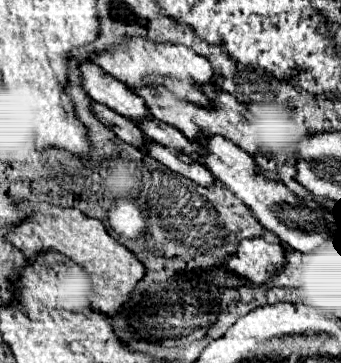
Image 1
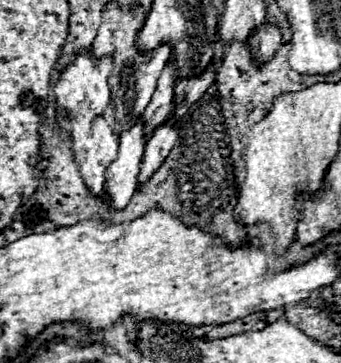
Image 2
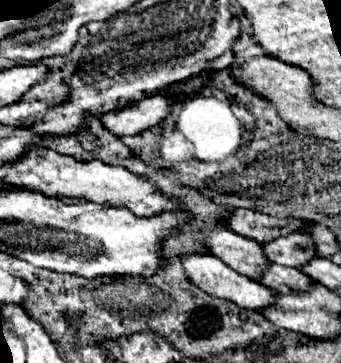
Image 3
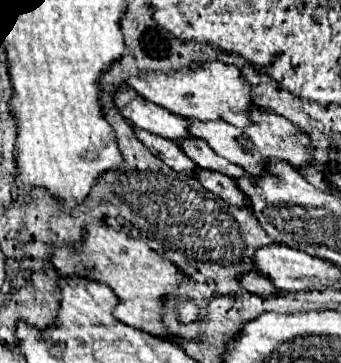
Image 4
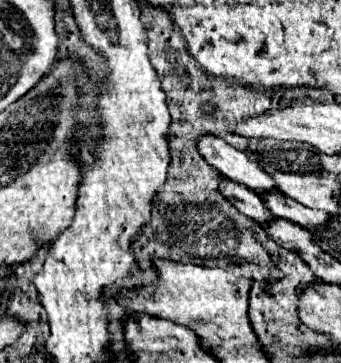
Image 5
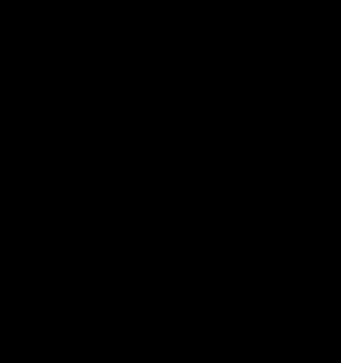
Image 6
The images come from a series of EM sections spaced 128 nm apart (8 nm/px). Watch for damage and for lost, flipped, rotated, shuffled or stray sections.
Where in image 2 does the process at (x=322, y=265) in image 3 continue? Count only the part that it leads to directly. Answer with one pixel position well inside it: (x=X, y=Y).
(x=122, y=183)

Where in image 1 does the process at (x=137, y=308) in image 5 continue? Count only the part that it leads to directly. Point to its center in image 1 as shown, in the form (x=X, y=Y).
(x=114, y=272)

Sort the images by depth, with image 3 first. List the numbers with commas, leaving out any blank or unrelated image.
3, 1, 4, 2, 5

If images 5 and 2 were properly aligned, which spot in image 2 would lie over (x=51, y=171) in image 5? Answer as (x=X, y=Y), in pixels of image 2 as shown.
(x=179, y=301)

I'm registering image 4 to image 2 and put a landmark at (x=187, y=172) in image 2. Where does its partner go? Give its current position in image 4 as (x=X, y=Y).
(x=177, y=199)

